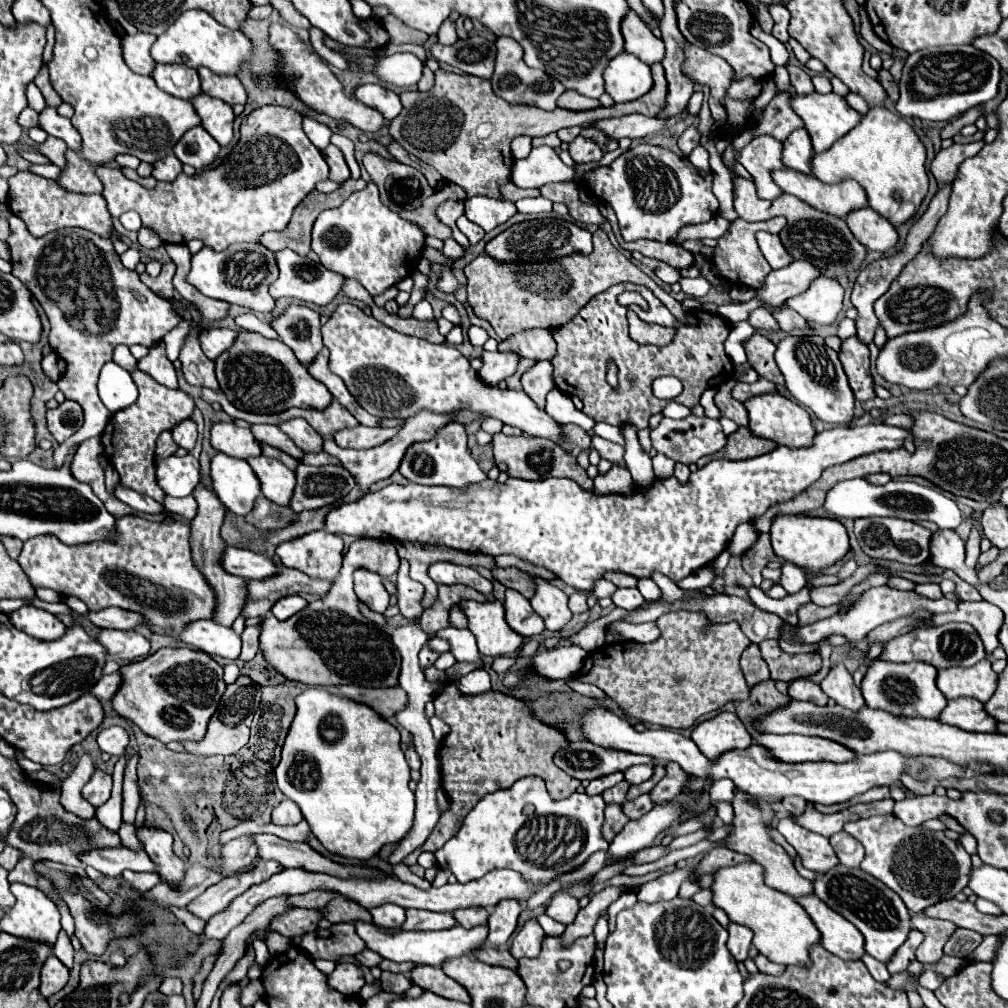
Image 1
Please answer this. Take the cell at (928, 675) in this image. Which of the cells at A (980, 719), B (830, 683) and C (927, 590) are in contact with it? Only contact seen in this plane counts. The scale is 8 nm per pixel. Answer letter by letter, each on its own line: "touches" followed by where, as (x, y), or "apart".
A: touches (943, 709)
B: touches (862, 695)
C: apart

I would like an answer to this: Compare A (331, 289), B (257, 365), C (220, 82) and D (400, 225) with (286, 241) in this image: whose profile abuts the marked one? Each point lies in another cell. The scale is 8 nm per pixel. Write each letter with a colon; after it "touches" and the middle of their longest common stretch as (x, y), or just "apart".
A: touches (292, 250)
B: apart
C: apart
D: touches (331, 208)

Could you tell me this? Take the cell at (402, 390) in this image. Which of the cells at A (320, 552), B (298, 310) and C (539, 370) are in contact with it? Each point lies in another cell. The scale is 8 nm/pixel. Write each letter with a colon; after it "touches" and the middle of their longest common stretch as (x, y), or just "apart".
A: apart
B: touches (321, 336)
C: touches (532, 400)

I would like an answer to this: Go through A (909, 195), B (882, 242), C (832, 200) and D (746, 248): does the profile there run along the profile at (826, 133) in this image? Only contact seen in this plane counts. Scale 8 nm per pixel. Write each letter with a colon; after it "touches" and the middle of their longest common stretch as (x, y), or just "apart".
A: touches (841, 137)
B: apart
C: apart
D: apart

